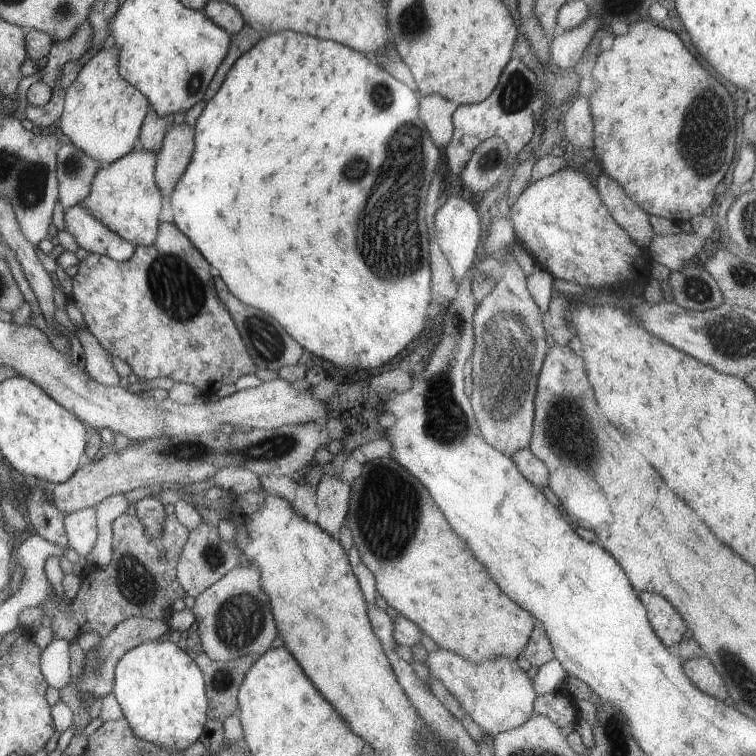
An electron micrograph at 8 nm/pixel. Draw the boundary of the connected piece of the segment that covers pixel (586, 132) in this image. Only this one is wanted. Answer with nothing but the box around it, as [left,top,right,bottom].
[562,94,594,150]

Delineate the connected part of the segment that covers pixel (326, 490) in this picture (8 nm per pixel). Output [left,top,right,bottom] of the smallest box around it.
[316,475,351,537]

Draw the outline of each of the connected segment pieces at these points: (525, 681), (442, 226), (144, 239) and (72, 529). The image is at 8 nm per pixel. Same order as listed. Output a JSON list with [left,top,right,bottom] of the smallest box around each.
[[424,648,538,737],[435,197,484,282],[79,149,163,247],[64,507,98,559]]

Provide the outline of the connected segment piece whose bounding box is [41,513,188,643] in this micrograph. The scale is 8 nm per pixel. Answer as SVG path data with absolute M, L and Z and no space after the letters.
M128 513L121 514L117 519L113 520L112 523L113 528L113 553L110 560L110 563L108 566L100 567L96 565L92 565L84 571L84 573L81 575L81 581L80 581L80 588L78 590L78 593L76 594L76 597L72 600L70 600L70 603L67 608L64 606L59 606L58 603L55 605L51 605L50 602L48 604L44 604L41 608L44 612L44 622L50 626L52 626L53 631L55 632L55 638L65 638L70 643L74 637L81 635L82 633L85 633L86 631L94 631L97 632L102 638L105 636L108 636L112 630L114 630L114 627L117 624L120 624L123 620L126 620L130 617L144 617L147 619L160 619L163 621L166 621L170 618L171 614L173 613L173 602L174 600L178 600L178 598L185 598L186 592L182 588L182 585L178 582L177 579L177 564L182 552L182 549L184 548L184 545L187 541L187 529L178 521L178 518L176 516L168 516L166 518L166 522L164 522L164 537L162 540L156 540L152 541L146 534L145 528L143 527L143 524L140 522L140 520L136 517L136 515L129 515Z

